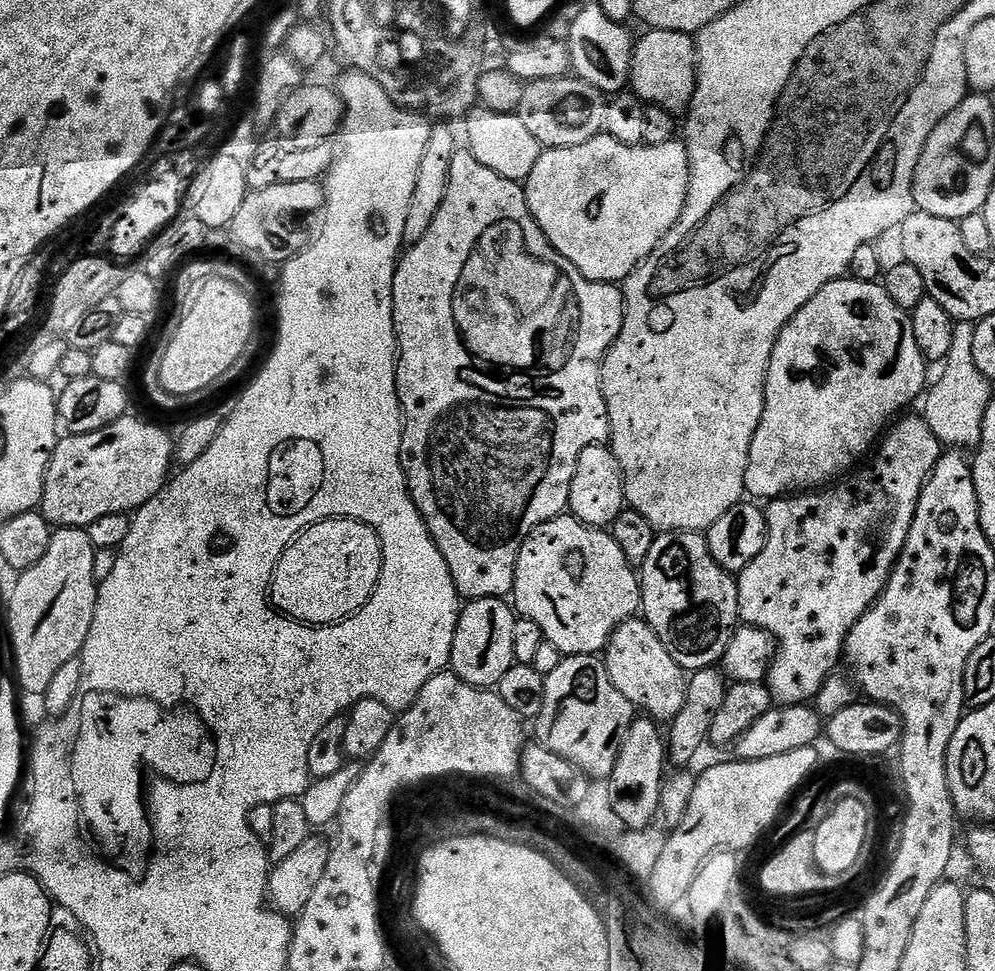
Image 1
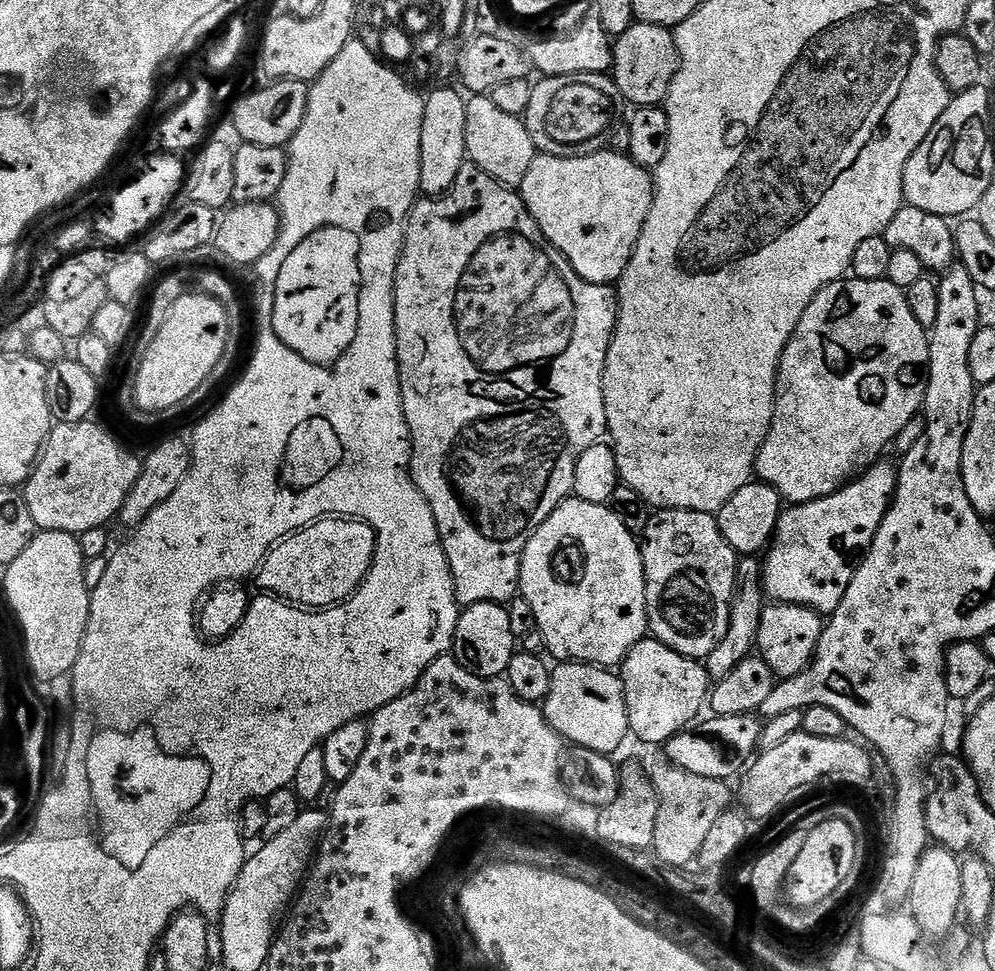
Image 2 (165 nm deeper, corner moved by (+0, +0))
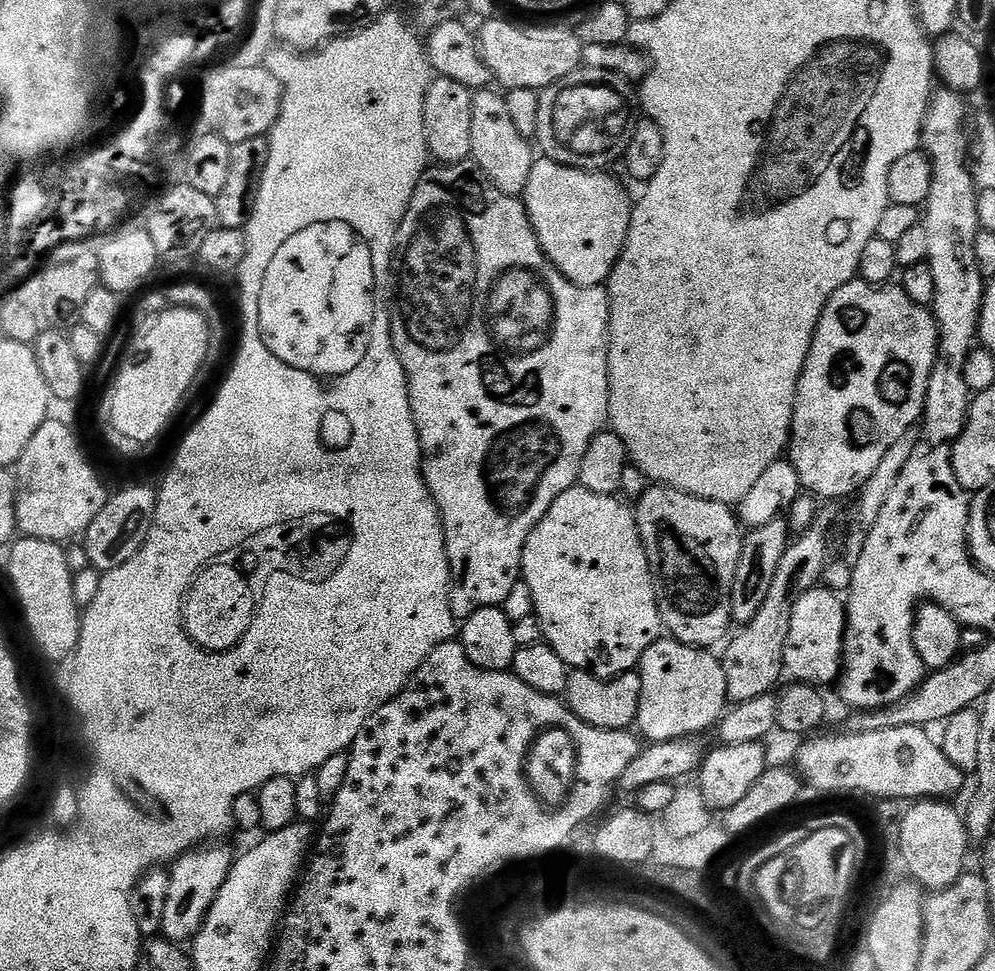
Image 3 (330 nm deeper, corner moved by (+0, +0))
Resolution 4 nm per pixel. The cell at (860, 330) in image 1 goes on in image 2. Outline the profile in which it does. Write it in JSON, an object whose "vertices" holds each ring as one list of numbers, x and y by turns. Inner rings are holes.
{"vertices":[[887,278,883,280,842,279,822,289,812,299,810,306,806,306,806,314,802,314,780,359,780,373,776,376,776,405,772,415,772,425,770,434,756,459,755,475,763,483,769,484,780,495,781,501,795,506,814,502,818,498,826,498,868,471,883,457,880,455,887,448,891,449,895,445,898,434,902,434,902,430,906,430,908,423,921,415,922,369,928,363,929,339,929,333,918,322,918,318,914,318,914,314,910,310,910,302,905,289,894,286]]}

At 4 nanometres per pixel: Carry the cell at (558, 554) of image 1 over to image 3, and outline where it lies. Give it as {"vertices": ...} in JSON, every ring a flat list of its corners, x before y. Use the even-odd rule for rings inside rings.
{"vertices":[[579,486,566,490,557,498,554,506,550,506,550,510,546,510,542,522,538,522,538,526,534,526,530,538,526,538,520,570,526,586,530,586,530,594,534,594,535,615,542,622,544,640,556,651,558,658,562,658,562,662,567,664,569,669,591,672,593,676,601,678,623,676,624,673,633,671,639,665,642,654,646,654,646,650,650,650,650,646,654,646,654,642,661,639,662,625,656,601,656,584,652,580,650,562,646,558,646,550,642,546,642,538,636,525,636,513,623,499,616,496,594,494]]}

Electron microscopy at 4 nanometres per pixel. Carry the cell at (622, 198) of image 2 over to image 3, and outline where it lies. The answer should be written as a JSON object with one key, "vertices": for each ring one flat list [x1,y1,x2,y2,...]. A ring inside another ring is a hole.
{"vertices":[[547,158,537,159,533,163,522,197,524,209,528,211,542,250,553,266,570,282,583,288,598,288,612,275,628,237,634,207,633,197,628,197,628,192,623,187,625,185,615,175,604,170,587,172,584,168,567,168,564,164]]}

